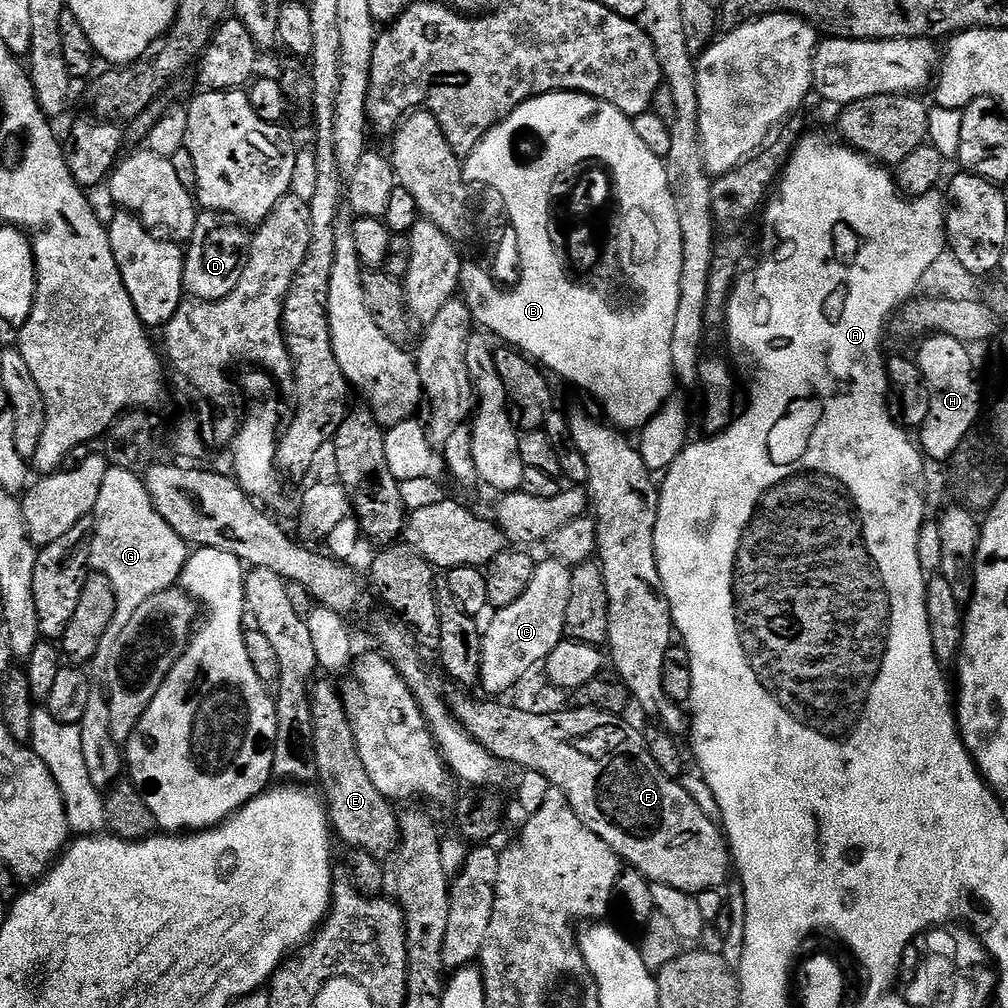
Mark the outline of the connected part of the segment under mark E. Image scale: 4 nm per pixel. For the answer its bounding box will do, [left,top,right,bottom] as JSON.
[309,679,400,857]

